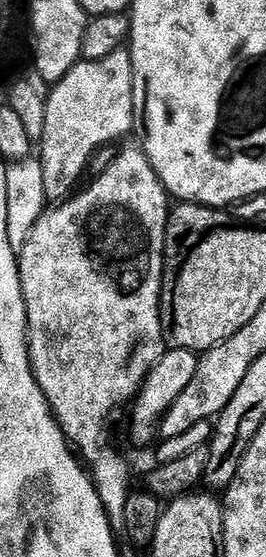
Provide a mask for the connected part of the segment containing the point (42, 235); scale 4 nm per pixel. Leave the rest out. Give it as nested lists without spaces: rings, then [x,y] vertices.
[[[143,147],[124,148],[113,158],[112,165],[81,196],[73,195],[55,210],[45,211],[30,230],[24,248],[18,252],[20,285],[28,315],[28,357],[32,363],[32,373],[42,394],[46,394],[46,402],[52,408],[56,421],[60,423],[60,429],[68,437],[69,445],[75,449],[79,459],[86,465],[92,477],[92,483],[98,490],[98,498],[102,498],[102,506],[106,510],[108,520],[116,520],[116,524],[120,524],[120,508],[126,507],[130,485],[128,485],[128,464],[124,461],[123,454],[108,448],[107,420],[111,418],[115,408],[122,407],[124,403],[125,407],[135,397],[144,379],[148,377],[148,371],[164,357],[166,351],[164,331],[160,321],[160,287],[164,281],[164,235],[168,229],[169,211],[168,191],[164,189],[164,184],[158,178],[154,166],[150,166]]]

